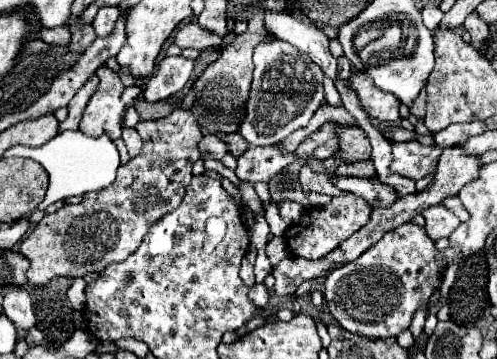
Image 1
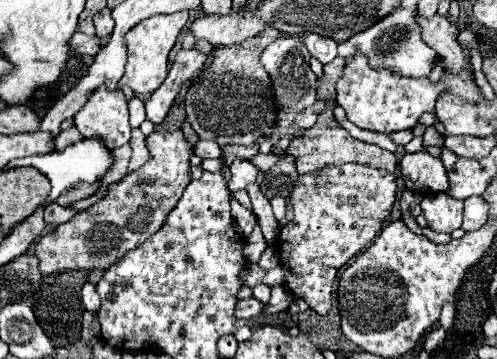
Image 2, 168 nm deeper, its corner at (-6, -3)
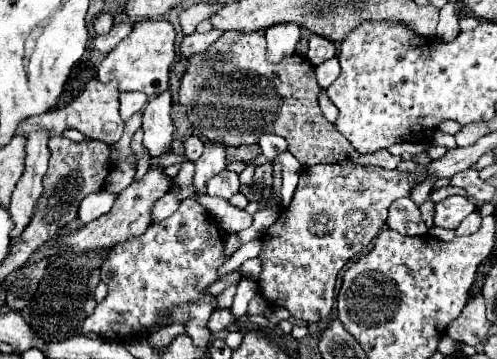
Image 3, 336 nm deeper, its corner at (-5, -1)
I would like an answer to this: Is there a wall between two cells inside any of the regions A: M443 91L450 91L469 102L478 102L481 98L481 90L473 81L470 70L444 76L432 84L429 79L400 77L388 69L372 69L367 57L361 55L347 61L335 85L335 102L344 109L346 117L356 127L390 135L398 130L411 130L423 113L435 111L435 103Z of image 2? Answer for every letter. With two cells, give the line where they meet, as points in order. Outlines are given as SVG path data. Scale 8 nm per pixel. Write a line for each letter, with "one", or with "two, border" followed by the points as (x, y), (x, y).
A: one

